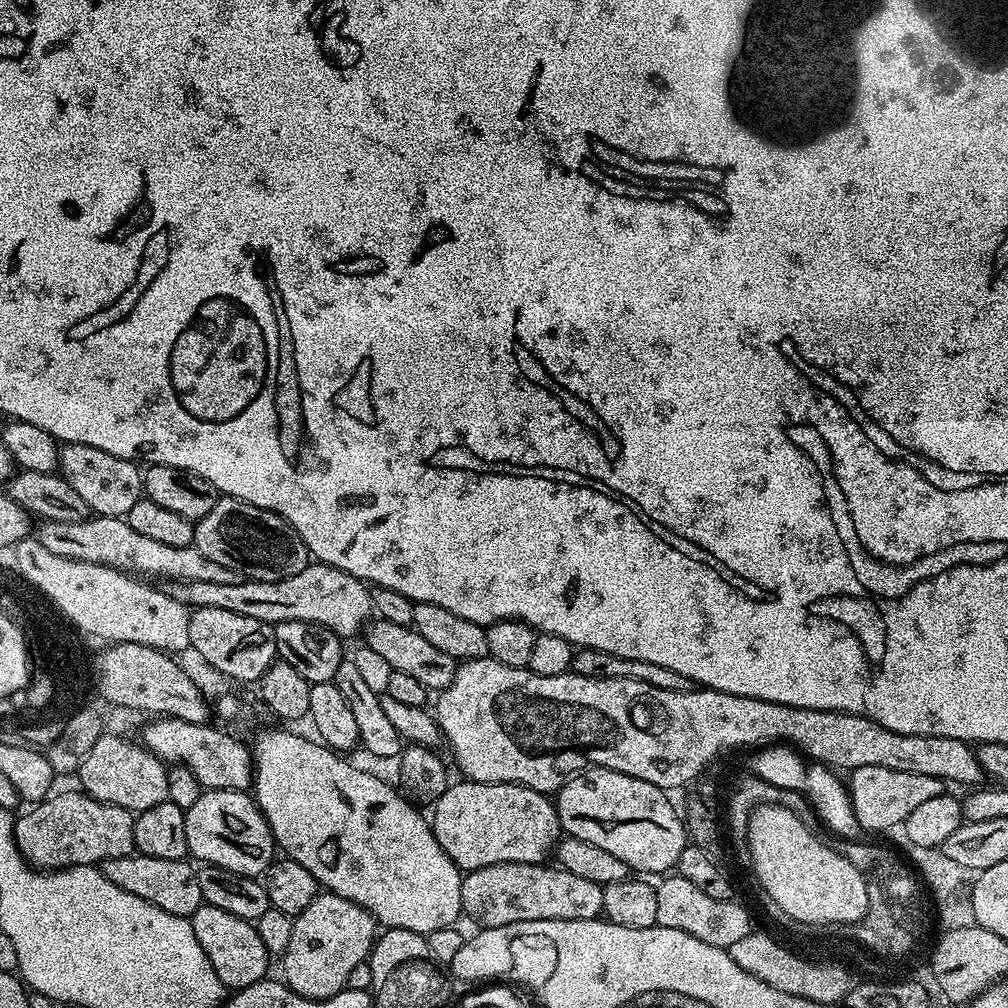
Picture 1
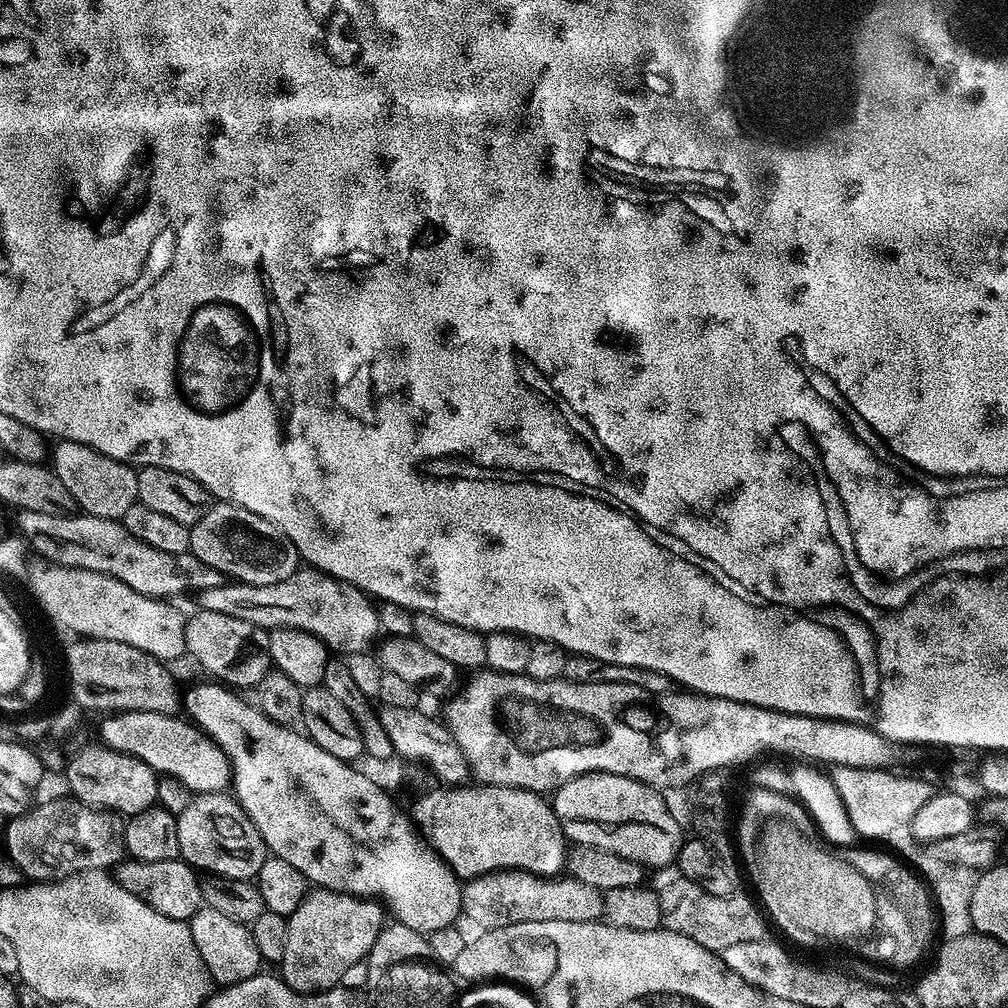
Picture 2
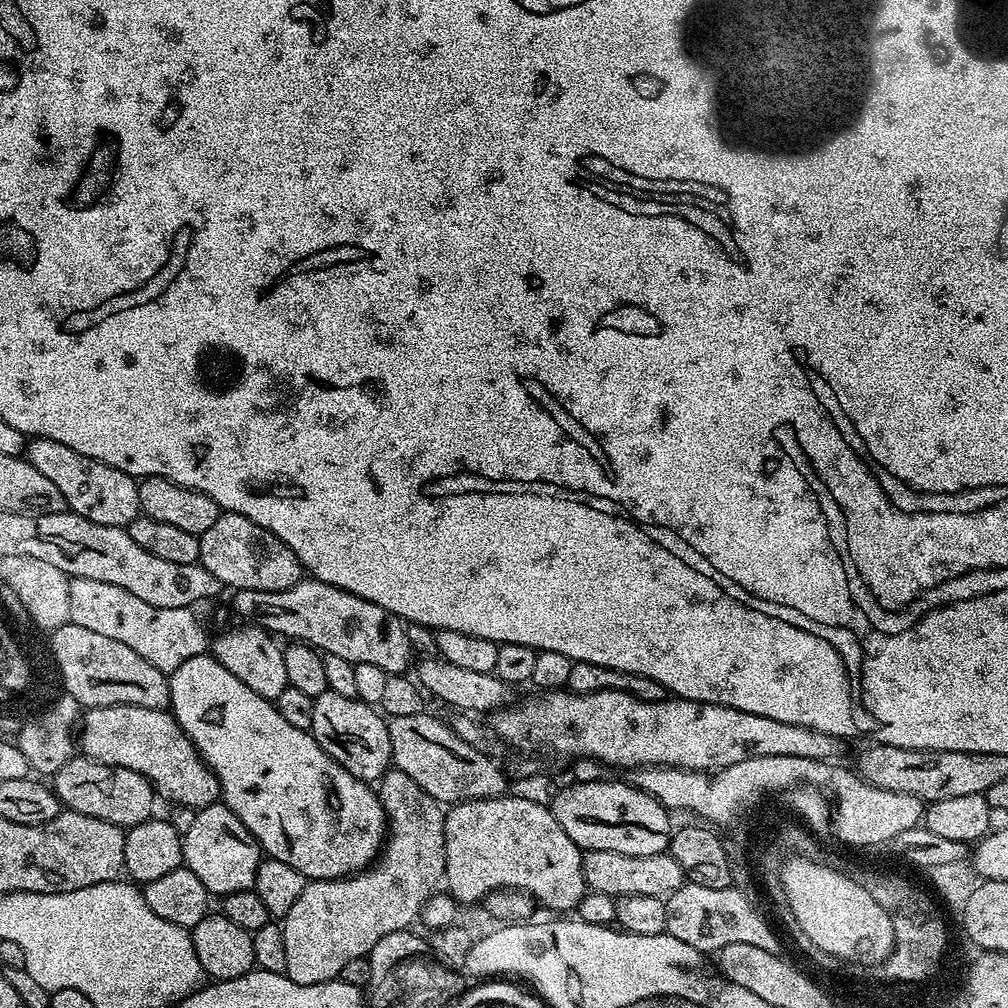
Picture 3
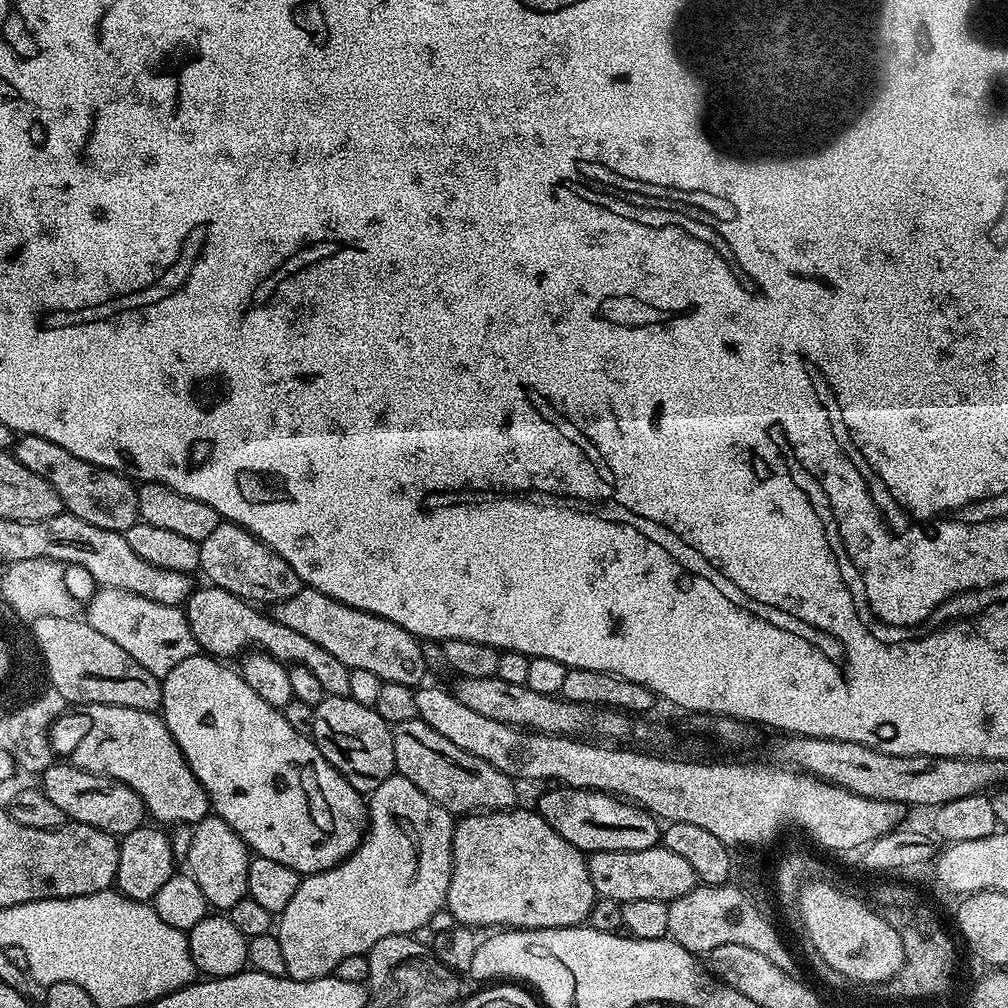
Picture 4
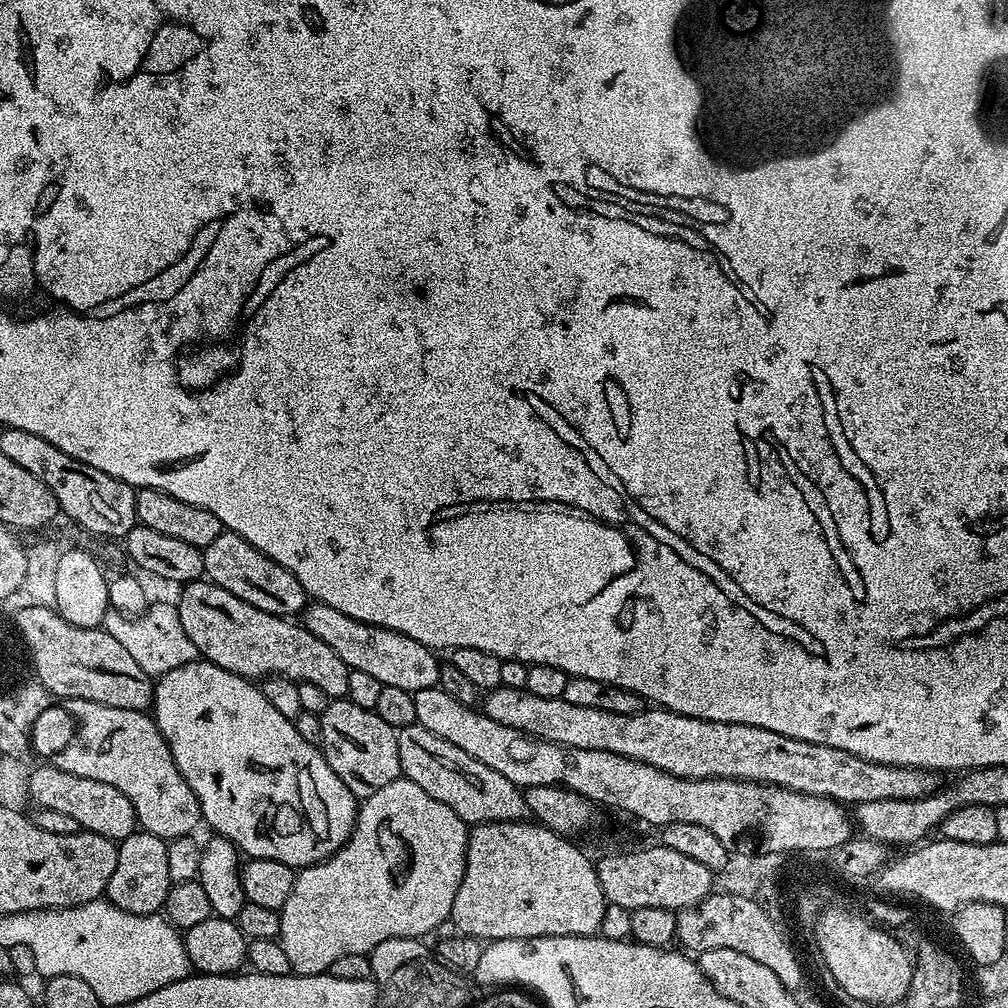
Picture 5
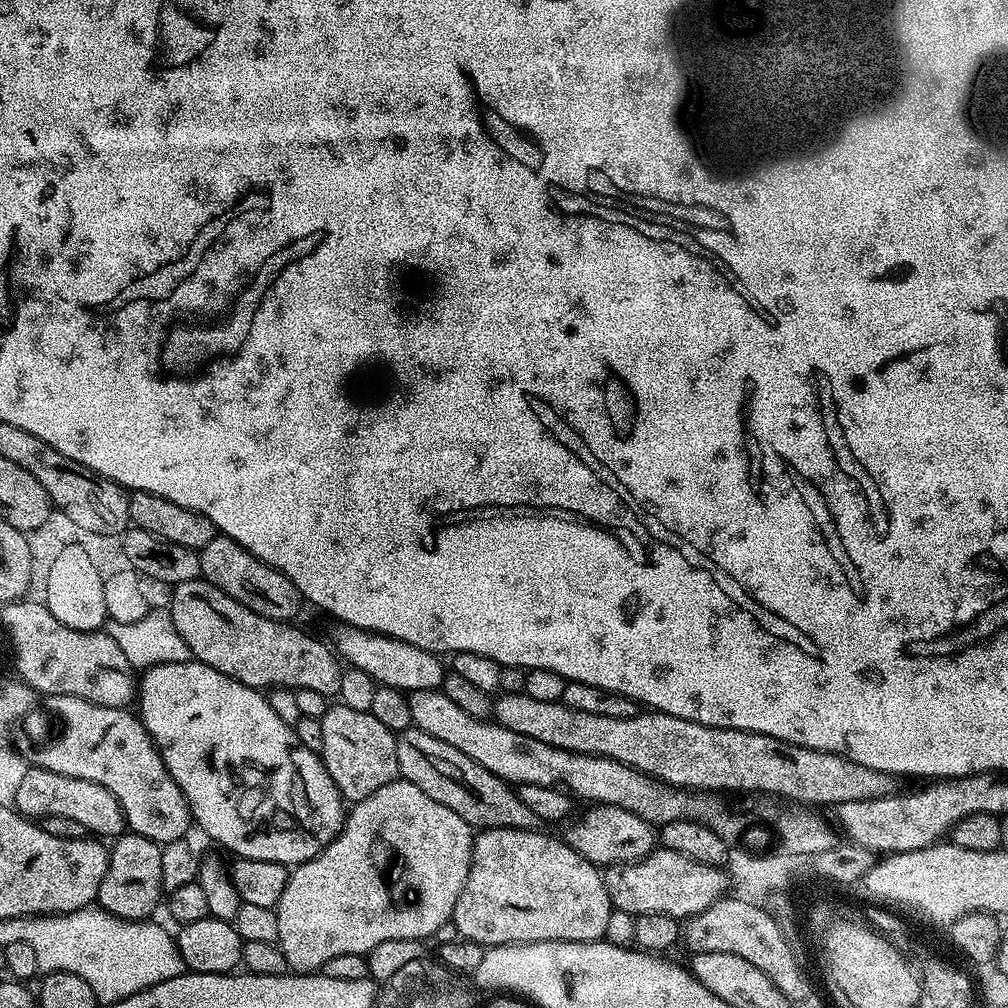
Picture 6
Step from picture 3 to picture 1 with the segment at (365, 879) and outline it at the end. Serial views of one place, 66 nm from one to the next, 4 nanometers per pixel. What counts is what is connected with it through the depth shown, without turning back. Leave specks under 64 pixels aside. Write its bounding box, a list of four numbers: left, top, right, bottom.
[283,891,378,1000]

